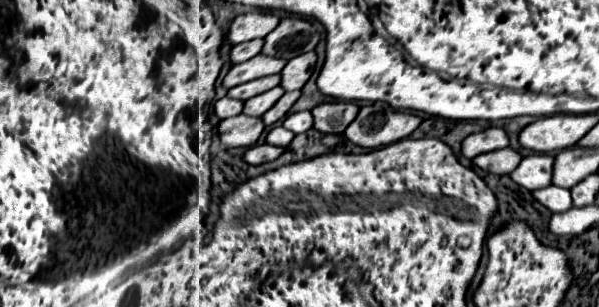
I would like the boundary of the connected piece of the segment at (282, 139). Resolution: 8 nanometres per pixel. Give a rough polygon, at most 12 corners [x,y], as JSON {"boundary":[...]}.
{"boundary":[[275,126],[267,134],[273,146],[289,146],[293,132],[283,126]]}

